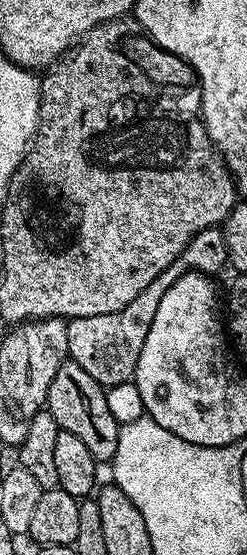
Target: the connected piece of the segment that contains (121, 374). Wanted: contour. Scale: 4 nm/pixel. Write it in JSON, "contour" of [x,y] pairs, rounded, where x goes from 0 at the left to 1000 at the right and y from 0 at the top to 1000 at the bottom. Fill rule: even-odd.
{"contour":[[[899,411],[814,416],[757,440],[749,452],[733,452],[733,459],[717,459],[717,467],[700,467],[700,474],[684,474],[684,481],[668,481],[668,488],[652,488],[652,495],[636,495],[636,503],[619,503],[619,510],[603,510],[603,517],[587,517],[555,539],[538,539],[538,546],[490,553],[490,560],[283,573],[271,578],[271,634],[283,649],[360,668],[397,694],[445,697],[530,686],[555,668],[555,647],[571,647],[571,625],[595,622],[587,611],[603,604],[603,589],[619,589],[636,553],[652,553],[652,539],[668,539],[668,524],[684,524],[684,517],[700,517],[700,510],[757,492],[858,495],[923,483],[923,477],[919,429]]]}

